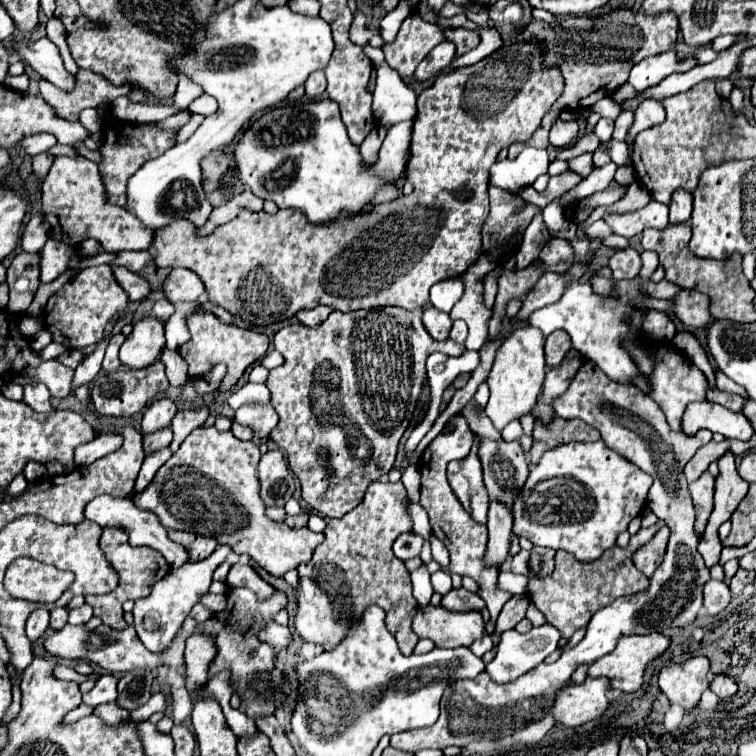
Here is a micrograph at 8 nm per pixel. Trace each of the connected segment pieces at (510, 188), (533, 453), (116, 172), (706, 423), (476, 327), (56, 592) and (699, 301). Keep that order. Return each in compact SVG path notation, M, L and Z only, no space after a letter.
M526 148L516 160L498 160L490 168L490 184L506 190L508 194L520 194L520 190L534 184L540 172L548 170L546 149Z
M552 416L552 422L548 422L548 426L544 426L540 418L536 418L532 438L534 438L534 444L530 450L530 462L536 464L546 450L568 444L568 442L592 442L600 438L600 432L588 426L580 418L566 420L560 416Z
M108 114L108 118L102 118L102 122L104 122L104 130L102 130L104 146L100 146L102 158L98 162L98 170L100 170L100 176L104 178L108 202L124 208L126 206L126 182L128 182L128 178L144 162L158 158L168 148L172 148L176 144L178 130L162 130L158 126L152 126L152 124L126 124L126 122L114 120L110 114Z
M708 400L692 402L684 410L682 434L692 436L698 430L718 432L724 438L736 438L736 440L750 440L750 436L754 436L754 428L750 426L744 414L732 412Z
M496 250L496 254L482 254L462 276L464 294L450 310L450 318L464 320L468 324L466 350L480 350L488 338L488 320L492 316L492 310L484 306L482 280L494 266L500 264L500 258L500 250Z
M21 557L7 568L5 588L14 598L44 604L56 602L72 580L74 580L72 572L62 572L35 559Z
M680 290L672 298L672 314L684 324L694 328L704 328L712 322L708 312L708 296L698 290Z

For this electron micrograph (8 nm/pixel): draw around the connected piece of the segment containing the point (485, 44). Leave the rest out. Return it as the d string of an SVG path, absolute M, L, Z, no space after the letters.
M494 27L480 29L479 34L481 38L480 44L474 50L471 50L462 56L455 57L451 63L451 69L473 65L503 46L503 40Z

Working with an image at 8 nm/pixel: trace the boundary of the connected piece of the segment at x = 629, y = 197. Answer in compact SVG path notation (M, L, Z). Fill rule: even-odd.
M632 182L626 196L620 202L616 202L612 206L597 207L584 222L578 224L578 236L587 238L586 234L584 234L584 226L601 219L606 213L622 214L630 212L630 210L638 210L638 208L644 208L648 202L650 202L650 196L648 196L646 188L640 186L640 182Z

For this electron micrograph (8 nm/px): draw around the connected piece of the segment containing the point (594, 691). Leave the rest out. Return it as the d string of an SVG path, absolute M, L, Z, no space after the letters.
M586 678L582 684L568 682L556 692L554 706L548 714L566 728L582 726L584 722L600 718L608 708L606 690L608 680L604 678Z

